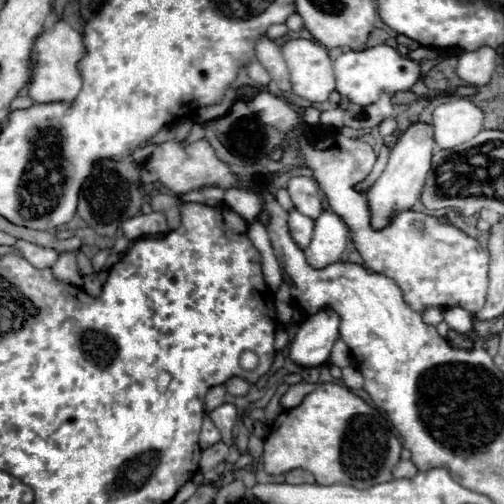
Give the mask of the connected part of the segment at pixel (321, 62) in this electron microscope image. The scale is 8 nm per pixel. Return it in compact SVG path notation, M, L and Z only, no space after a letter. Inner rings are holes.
M290 39L282 45L284 61L290 69L292 93L320 103L336 89L332 62L324 45L310 39Z

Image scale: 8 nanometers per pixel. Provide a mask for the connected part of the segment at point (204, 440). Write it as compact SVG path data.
M206 417L206 419L204 419L204 425L202 425L202 433L200 433L200 447L206 449L206 447L210 447L210 445L214 445L214 443L218 443L218 441L220 441L220 431L218 431L216 425Z

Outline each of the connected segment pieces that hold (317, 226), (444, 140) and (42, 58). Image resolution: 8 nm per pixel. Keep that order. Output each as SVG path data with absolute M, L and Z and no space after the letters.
M324 211L314 221L314 235L304 255L312 267L320 269L326 267L328 263L338 261L346 243L348 243L348 229L342 223L342 219L332 211Z
M452 99L434 109L434 139L440 149L454 149L476 137L484 127L484 113L470 99Z
M60 21L52 29L46 29L34 43L34 67L32 67L32 81L30 81L30 97L36 103L70 103L82 89L82 77L78 71L78 63L86 55L82 35L68 23Z

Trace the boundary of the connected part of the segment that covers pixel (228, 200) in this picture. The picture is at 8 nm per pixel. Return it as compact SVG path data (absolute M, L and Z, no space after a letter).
M232 189L232 191L226 191L224 195L224 205L230 207L234 213L238 213L246 223L252 223L258 219L260 215L260 199L258 195L250 193L250 191L244 191L244 189Z

